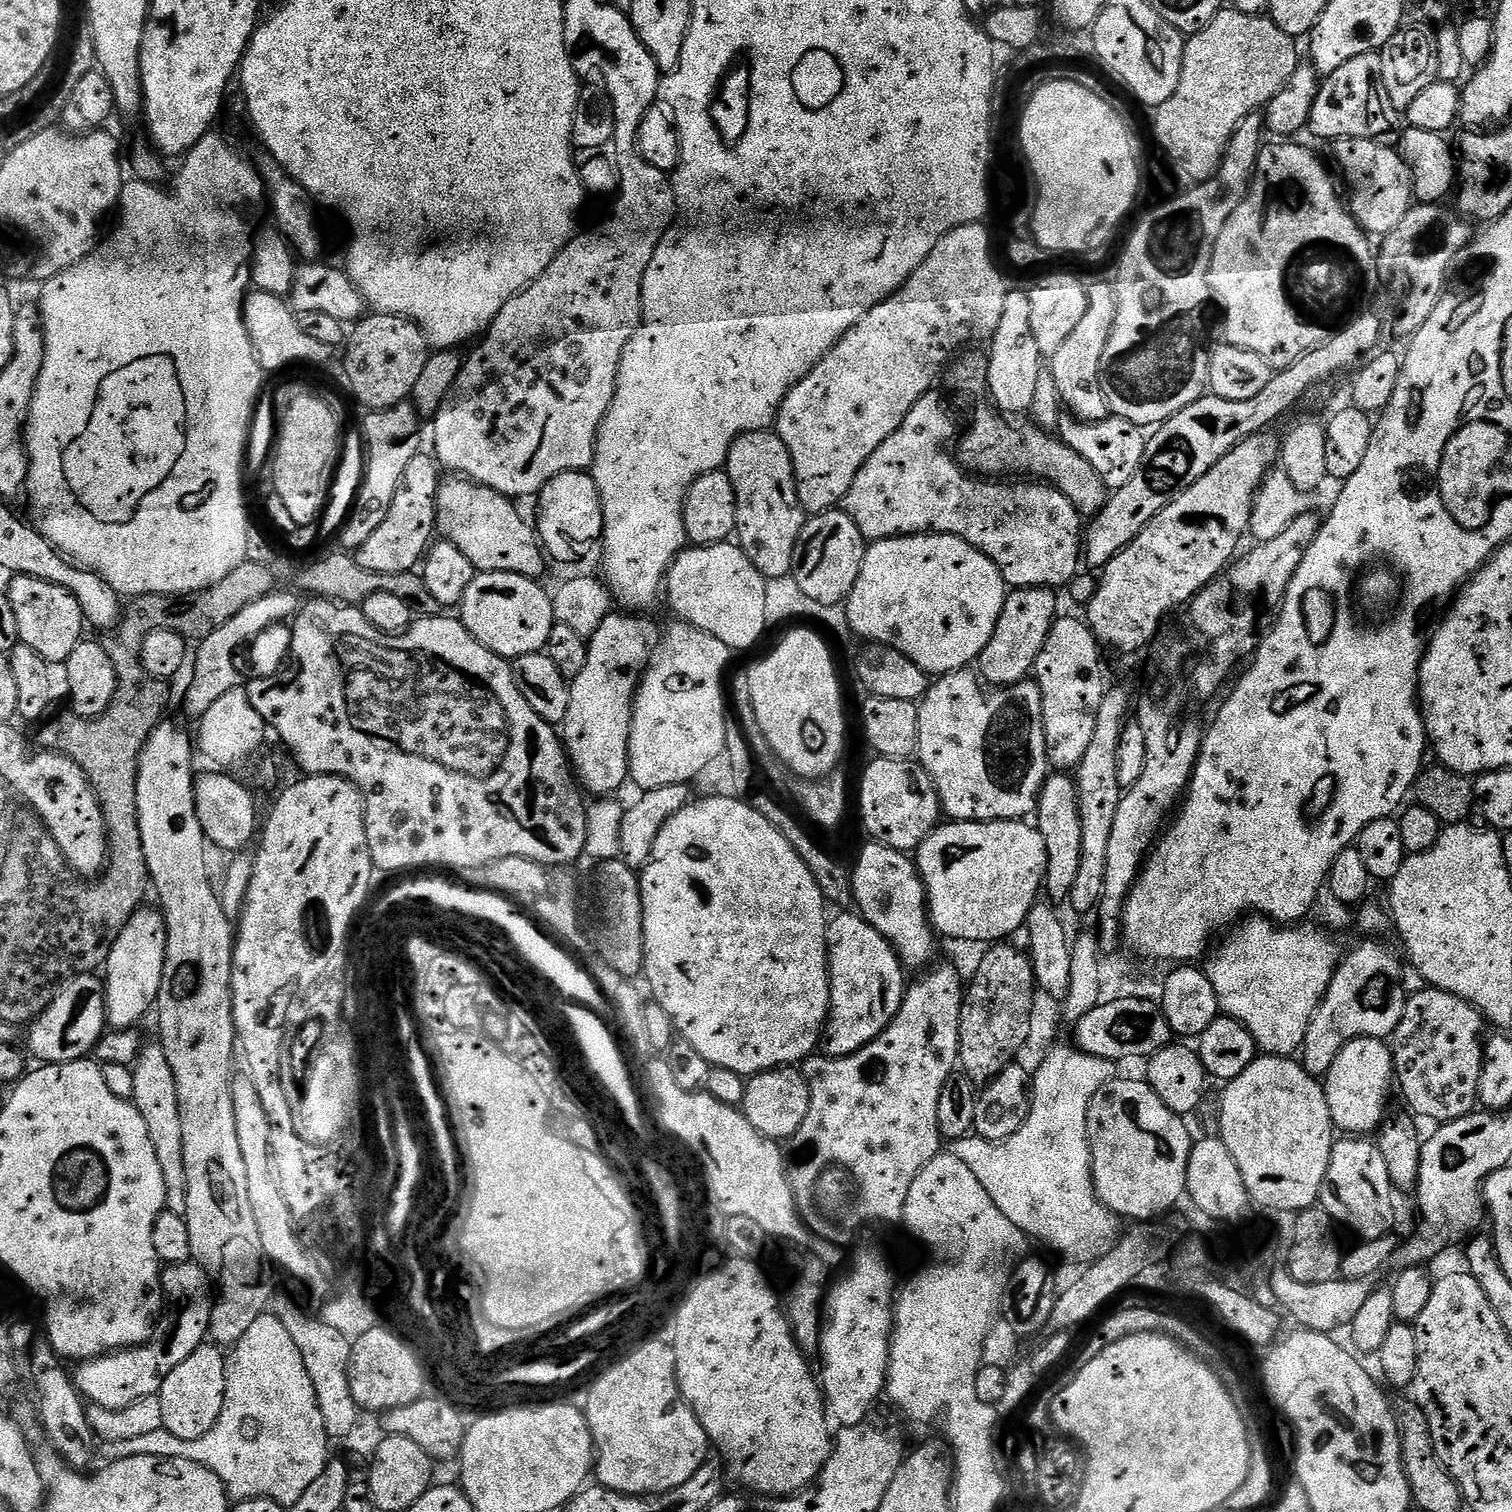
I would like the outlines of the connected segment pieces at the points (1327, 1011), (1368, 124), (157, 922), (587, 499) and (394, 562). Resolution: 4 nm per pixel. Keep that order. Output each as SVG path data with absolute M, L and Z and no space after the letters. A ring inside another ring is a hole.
M1368 938L1352 953L1345 955L1336 966L1336 973L1326 990L1324 1000L1318 1006L1302 1045L1304 1069L1317 1078L1328 1075L1334 1058L1350 1042L1363 1036L1375 1040L1391 1037L1393 1030L1402 1022L1405 965L1384 944L1375 944Z
M1379 52L1358 54L1358 58L1350 58L1350 62L1342 62L1334 74L1323 77L1320 93L1314 102L1314 110L1310 110L1307 131L1313 132L1320 140L1335 142L1338 140L1373 140L1379 144L1396 146L1400 143L1406 127L1405 117L1390 102L1390 94L1386 94L1386 86L1382 82L1382 58Z
M141 907L140 911L130 918L130 922L126 922L102 969L104 1001L108 1011L106 1024L112 1030L136 1028L139 1020L155 1009L160 993L166 962L168 928L164 924L163 915L155 907L148 907Z
M564 471L556 475L539 492L537 535L551 561L555 563L576 562L583 556L584 548L597 542L604 533L604 511L601 496L591 473L587 471Z
M435 455L415 456L406 465L402 482L398 482L398 494L394 494L394 502L390 502L390 514L386 514L382 526L378 526L378 530L374 530L370 539L355 553L357 564L378 574L413 571L425 559L437 535L436 499L441 483L442 469Z

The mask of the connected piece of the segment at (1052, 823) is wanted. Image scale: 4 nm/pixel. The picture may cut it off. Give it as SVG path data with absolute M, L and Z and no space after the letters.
M1053 773L1045 780L1040 799L1037 801L1036 827L1046 842L1047 874L1044 894L1047 901L1054 905L1063 905L1073 889L1078 876L1081 861L1081 818L1078 810L1078 798L1075 779L1065 773Z

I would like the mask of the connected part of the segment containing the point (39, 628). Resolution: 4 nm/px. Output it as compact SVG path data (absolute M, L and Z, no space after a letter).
M13 575L6 585L10 598L10 606L14 606L14 614L18 621L20 643L30 646L48 663L68 661L70 654L85 639L86 621L82 606L78 606L78 598L67 592L62 586L46 582L42 578Z

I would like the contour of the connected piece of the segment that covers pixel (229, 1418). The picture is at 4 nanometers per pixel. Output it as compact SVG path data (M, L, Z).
M265 1314L259 1316L247 1328L246 1334L242 1334L242 1338L238 1338L236 1343L231 1345L226 1363L226 1398L222 1402L222 1414L218 1414L218 1422L214 1422L214 1427L207 1434L202 1434L202 1438L174 1438L170 1430L155 1426L156 1428L149 1432L140 1432L137 1436L126 1437L125 1440L101 1443L98 1448L99 1455L105 1456L105 1461L108 1462L125 1460L131 1456L161 1456L163 1460L186 1458L218 1474L233 1501L273 1500L285 1506L298 1502L298 1498L317 1481L330 1459L330 1439L323 1424L314 1385L310 1382L298 1346L276 1316Z

